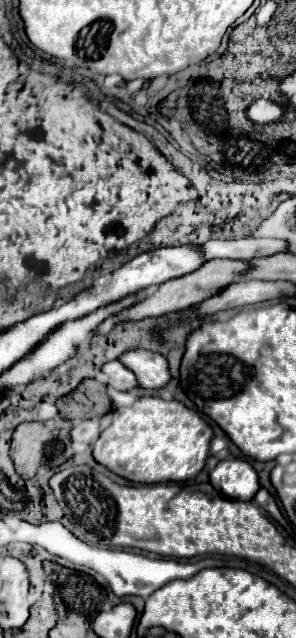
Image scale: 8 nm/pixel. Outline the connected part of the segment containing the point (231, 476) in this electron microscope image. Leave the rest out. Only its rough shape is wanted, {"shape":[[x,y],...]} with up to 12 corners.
{"shape":[[222,460],[210,484],[234,500],[252,500],[258,474],[246,460]]}

